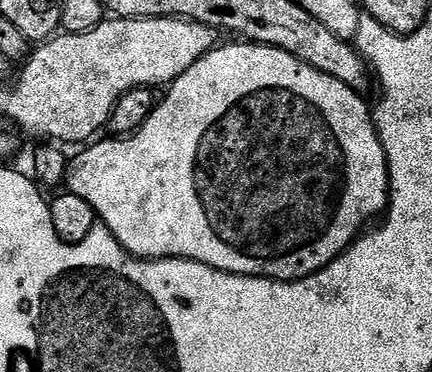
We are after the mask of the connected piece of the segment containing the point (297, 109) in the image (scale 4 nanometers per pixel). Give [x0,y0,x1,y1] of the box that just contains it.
[66,43,390,281]

